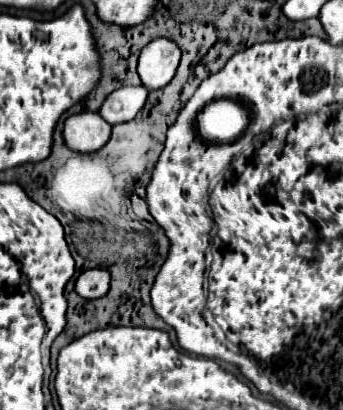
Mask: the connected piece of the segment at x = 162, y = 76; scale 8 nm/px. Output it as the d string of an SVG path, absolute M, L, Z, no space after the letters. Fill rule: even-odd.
M156 38L146 44L138 58L138 74L144 88L164 88L176 74L182 58L180 46L170 38Z

